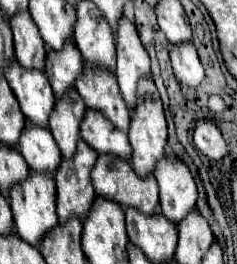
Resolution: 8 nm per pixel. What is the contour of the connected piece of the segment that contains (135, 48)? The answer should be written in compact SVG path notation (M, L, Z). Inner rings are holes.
M122 19L118 25L116 55L118 55L116 79L128 109L134 111L138 105L138 81L144 77L152 79L152 73L150 73L150 57L140 43L136 27L128 19Z

